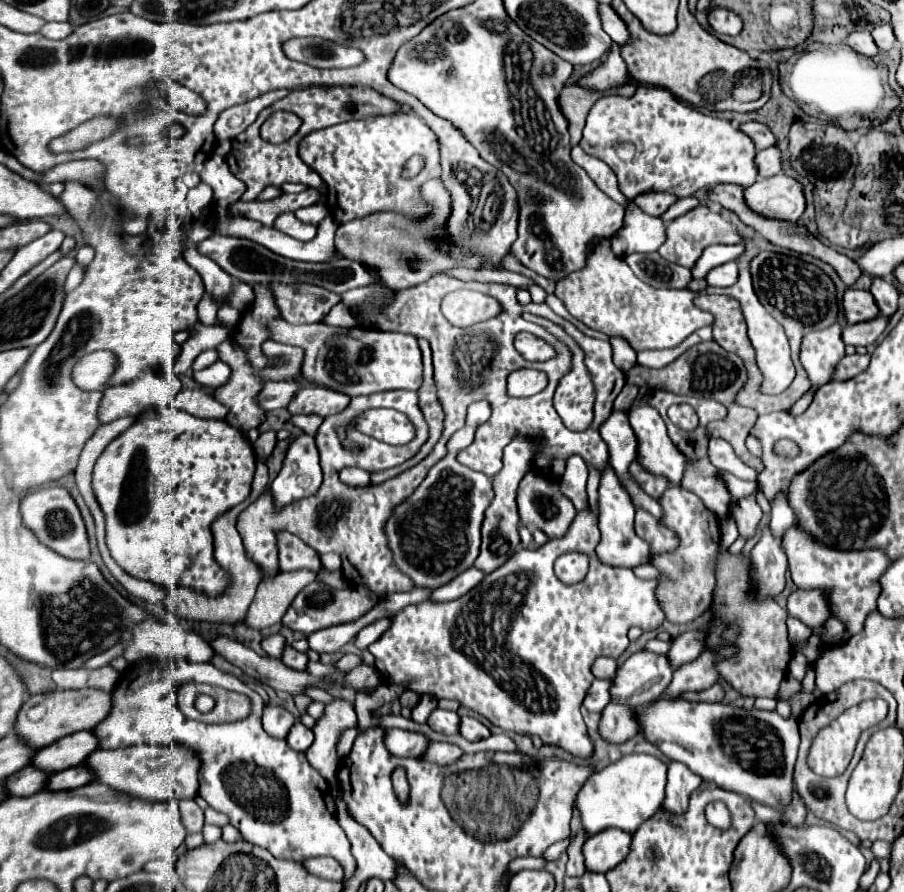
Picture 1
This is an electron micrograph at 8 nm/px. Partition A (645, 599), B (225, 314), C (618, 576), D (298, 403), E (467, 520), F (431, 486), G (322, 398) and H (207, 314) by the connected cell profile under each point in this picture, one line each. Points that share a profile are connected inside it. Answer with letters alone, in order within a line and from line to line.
A C
B
D G
E F
H

